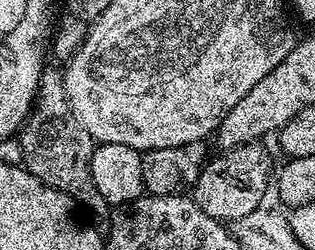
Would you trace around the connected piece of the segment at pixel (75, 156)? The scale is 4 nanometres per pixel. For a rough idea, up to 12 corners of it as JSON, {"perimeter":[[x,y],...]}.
{"perimeter":[[44,67],[17,133],[22,167],[106,217],[89,170],[91,135]]}

